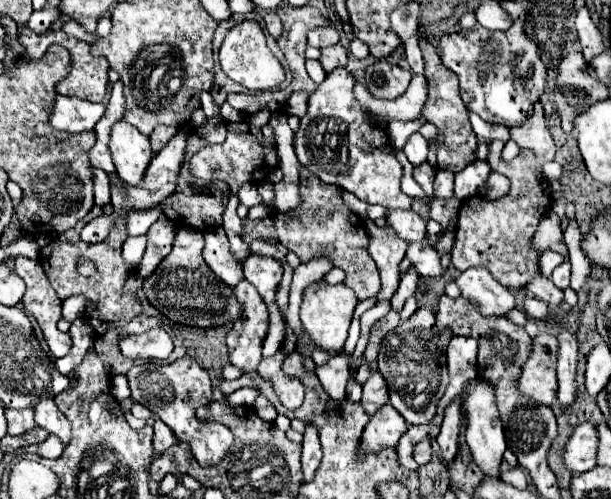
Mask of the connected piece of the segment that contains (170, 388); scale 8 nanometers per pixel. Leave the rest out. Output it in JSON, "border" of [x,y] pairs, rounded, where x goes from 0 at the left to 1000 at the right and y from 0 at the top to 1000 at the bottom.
{"border":[[[301,713],[282,729],[242,725],[232,733],[216,733],[206,745],[206,758],[209,758],[213,782],[216,782],[219,806],[239,814],[249,830],[255,830],[262,842],[268,842],[268,850],[282,858],[282,866],[288,870],[291,882],[308,886],[318,918],[324,922],[324,930],[331,938],[350,938],[367,922],[367,914],[376,906],[376,898],[383,890],[383,874],[367,850],[324,846],[321,818],[337,814],[344,806],[347,774],[344,774],[344,758],[340,758],[337,741],[327,737],[327,729],[318,717]]]}

